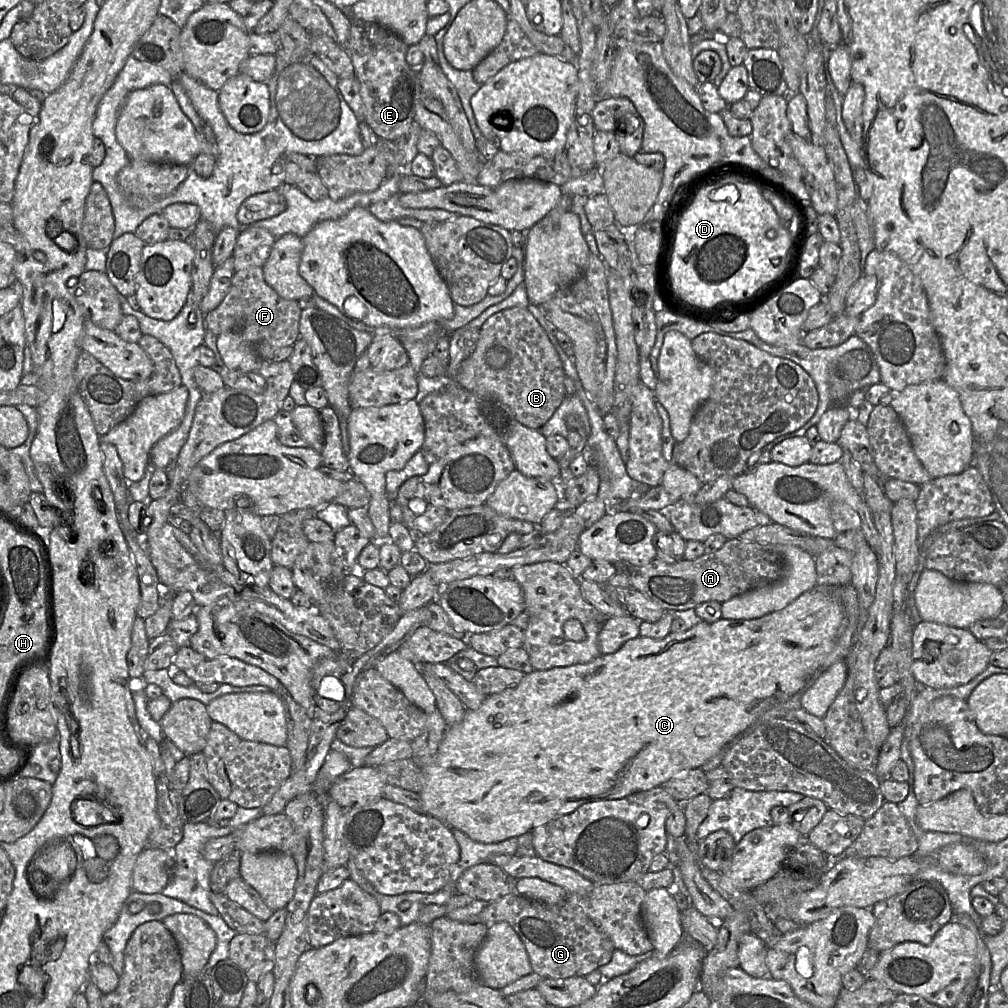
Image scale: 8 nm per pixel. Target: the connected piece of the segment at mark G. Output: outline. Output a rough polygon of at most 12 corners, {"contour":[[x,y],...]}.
{"contour":[[518,894],[474,922],[507,922],[543,979],[590,974],[613,942],[580,908]]}

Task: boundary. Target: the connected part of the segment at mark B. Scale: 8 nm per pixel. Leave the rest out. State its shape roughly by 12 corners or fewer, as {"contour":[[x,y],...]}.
{"contour":[[527,308],[491,315],[455,381],[539,430],[566,396]]}

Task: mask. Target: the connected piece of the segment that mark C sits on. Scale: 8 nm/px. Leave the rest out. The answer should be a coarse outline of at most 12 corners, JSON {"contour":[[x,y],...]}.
{"contour":[[816,586],[533,670],[448,727],[472,840],[700,768],[822,672]]}

